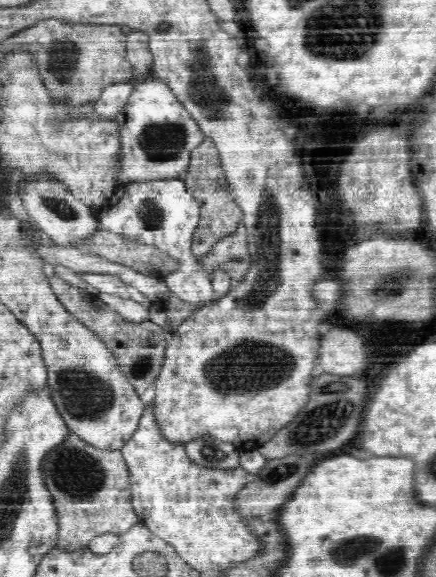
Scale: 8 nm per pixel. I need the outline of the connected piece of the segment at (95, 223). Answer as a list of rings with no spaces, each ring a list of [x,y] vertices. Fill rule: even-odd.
[[[46,178],[29,182],[23,199],[25,199],[23,206],[29,215],[35,218],[41,231],[49,236],[57,247],[78,249],[91,243],[94,236],[102,231],[96,212],[85,206],[78,198],[71,196],[64,186],[56,182],[49,182]]]

